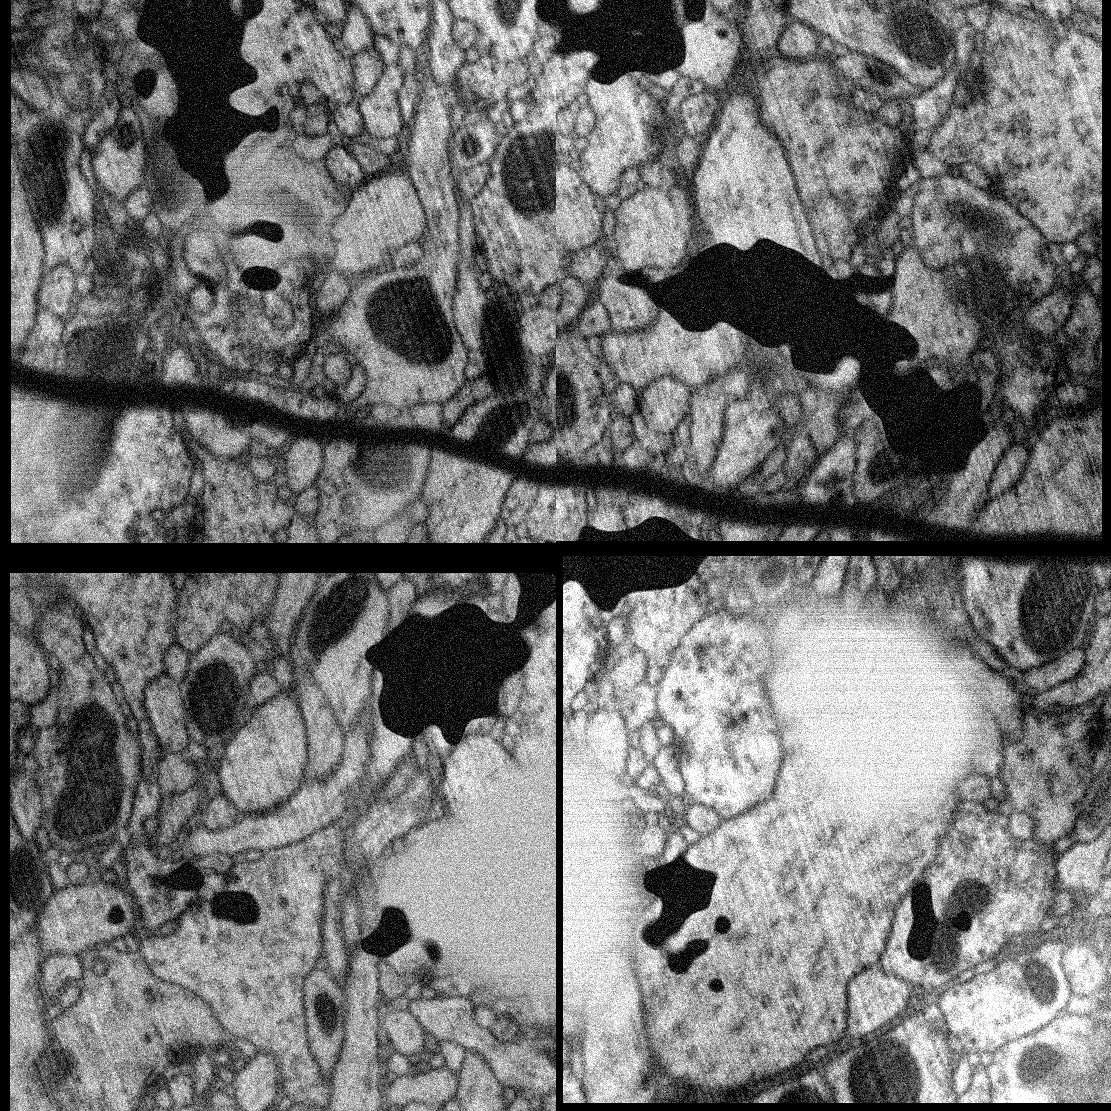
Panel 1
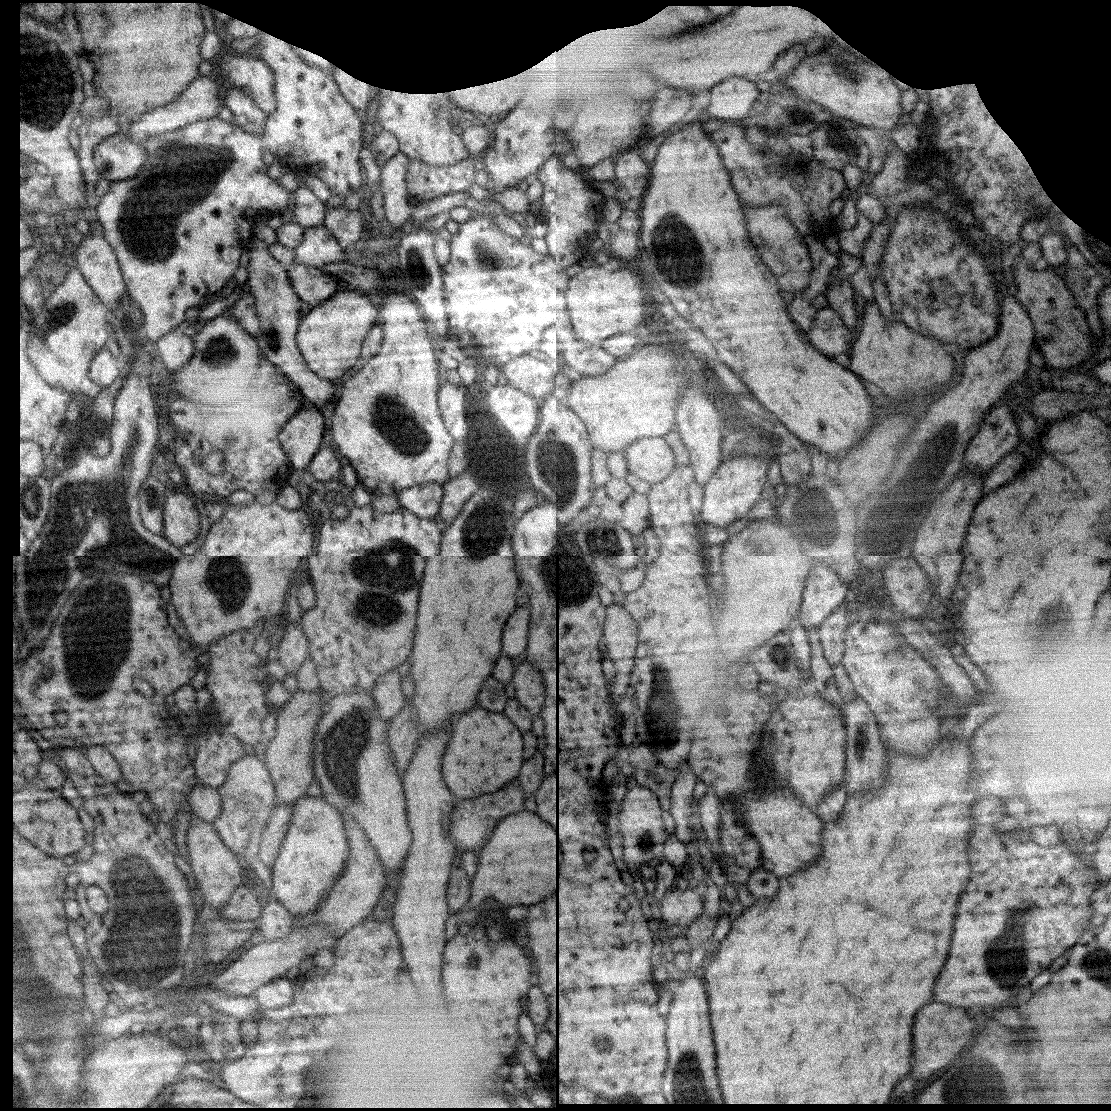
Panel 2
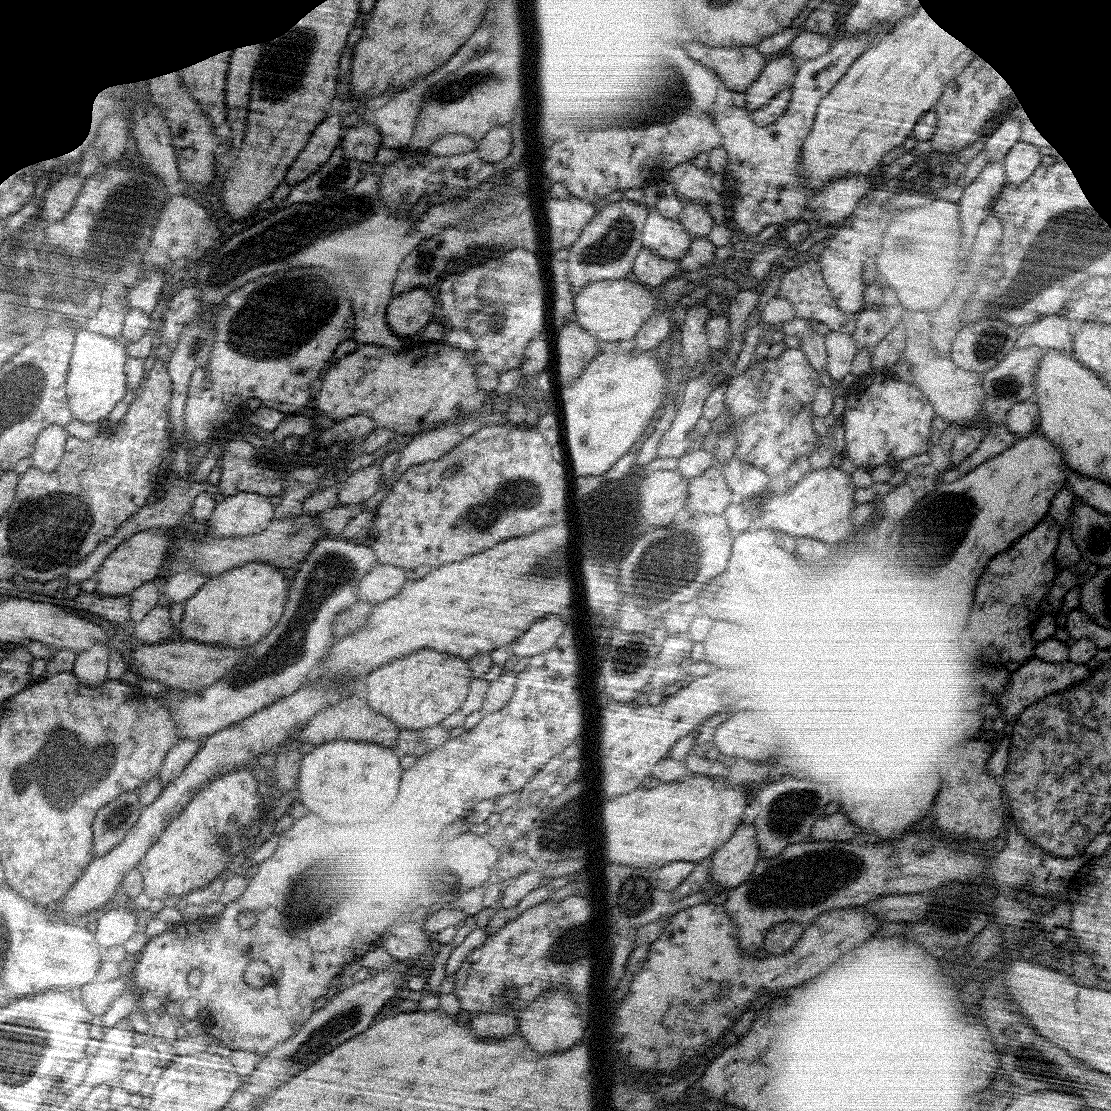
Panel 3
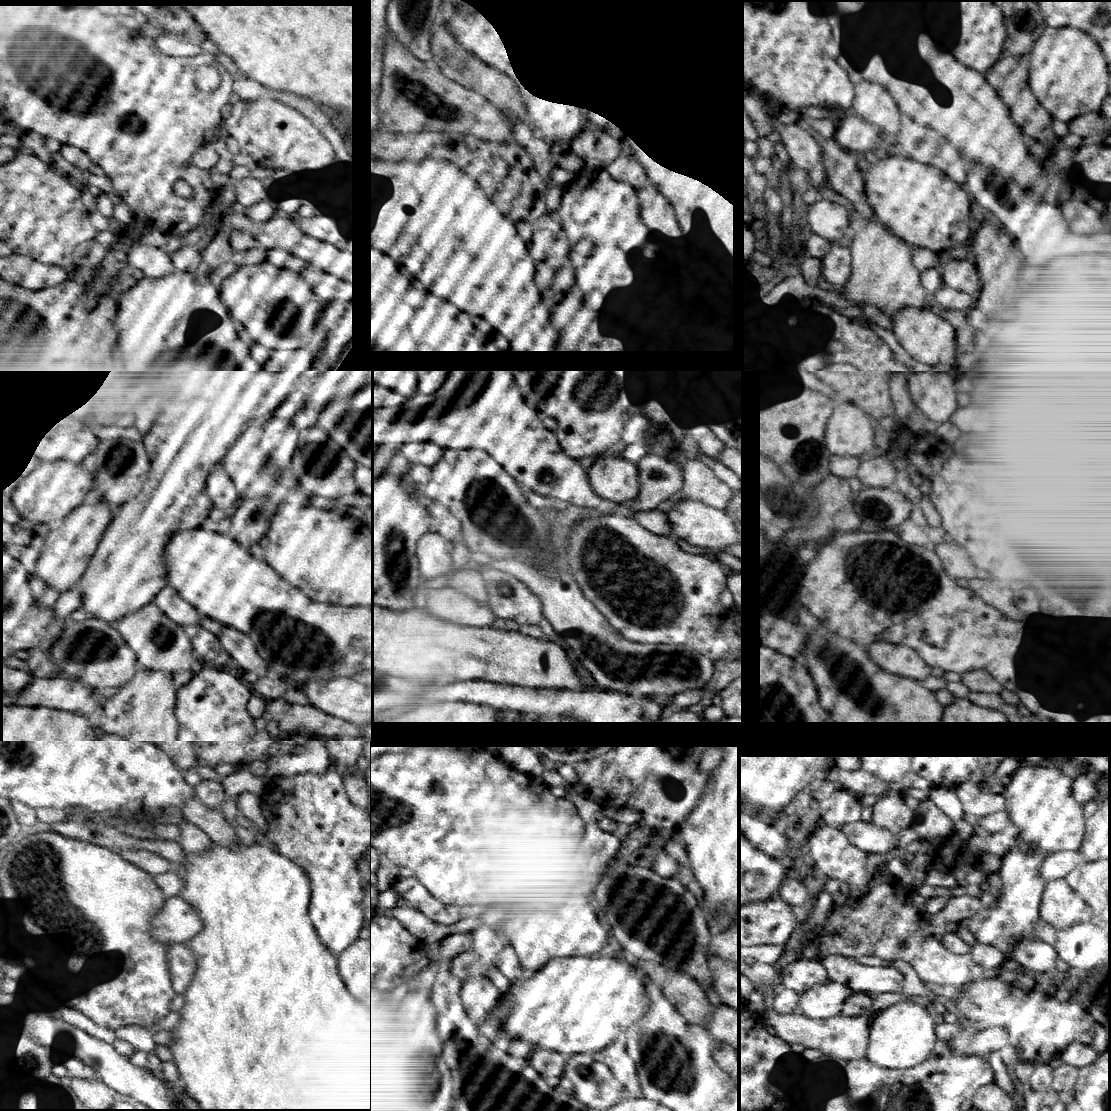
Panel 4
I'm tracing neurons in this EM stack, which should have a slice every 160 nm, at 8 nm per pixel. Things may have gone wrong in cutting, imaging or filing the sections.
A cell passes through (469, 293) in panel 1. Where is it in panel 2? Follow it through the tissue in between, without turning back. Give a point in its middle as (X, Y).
(451, 404)

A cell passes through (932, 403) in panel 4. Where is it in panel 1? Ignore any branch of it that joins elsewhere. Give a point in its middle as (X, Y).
(752, 430)

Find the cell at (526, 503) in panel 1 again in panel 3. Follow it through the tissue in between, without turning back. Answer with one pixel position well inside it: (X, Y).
(543, 635)

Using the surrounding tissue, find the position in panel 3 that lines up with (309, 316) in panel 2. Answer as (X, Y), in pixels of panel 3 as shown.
(621, 277)

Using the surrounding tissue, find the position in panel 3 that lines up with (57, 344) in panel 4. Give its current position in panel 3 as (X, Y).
(44, 827)

